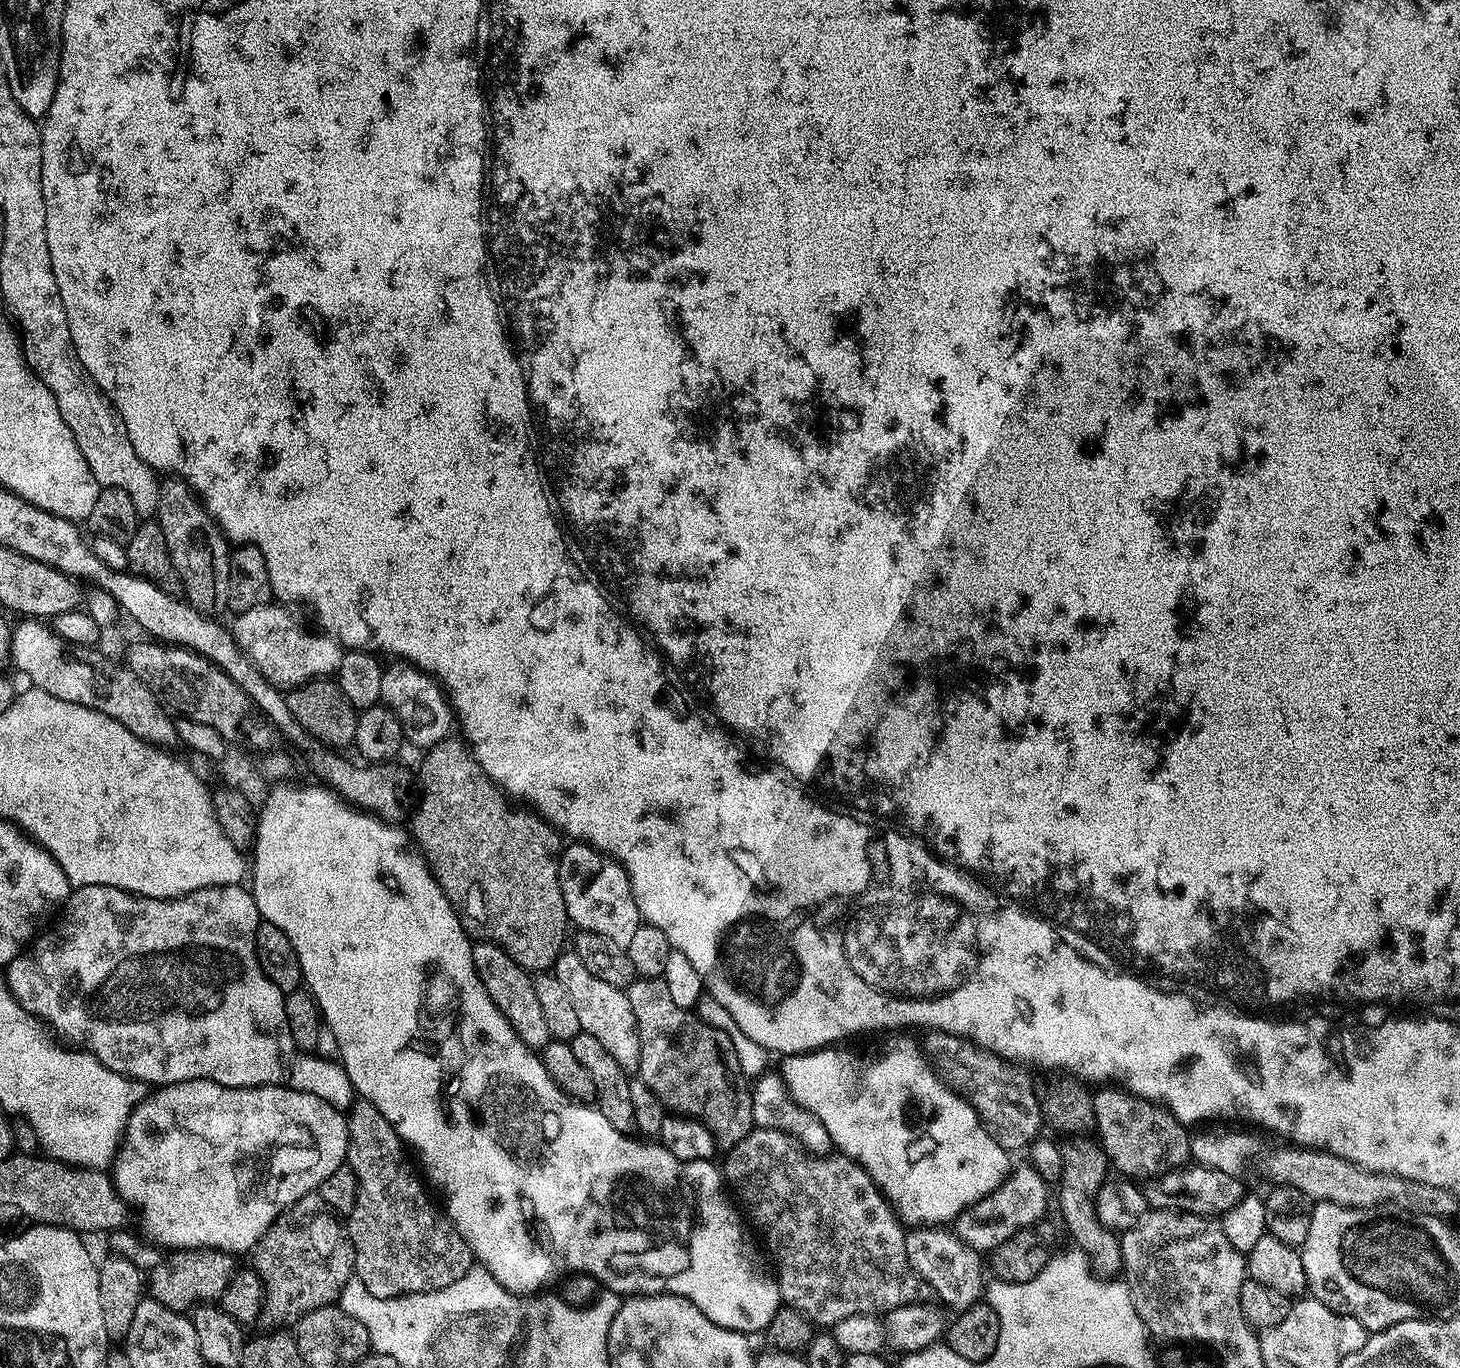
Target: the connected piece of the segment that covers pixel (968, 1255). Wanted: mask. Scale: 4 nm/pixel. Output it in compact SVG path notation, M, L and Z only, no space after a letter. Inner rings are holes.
M944 1226L913 1227L906 1235L906 1258L910 1258L910 1266L921 1281L936 1291L941 1305L949 1304L955 1310L963 1310L981 1303L986 1292L986 1279L980 1269L981 1253L962 1243L955 1231Z

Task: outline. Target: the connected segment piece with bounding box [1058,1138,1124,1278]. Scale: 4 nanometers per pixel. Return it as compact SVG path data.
M1076 1138L1061 1147L1064 1173L1058 1181L1060 1212L1064 1215L1064 1224L1068 1227L1069 1234L1072 1235L1071 1243L1084 1251L1093 1273L1101 1278L1116 1278L1121 1275L1124 1267L1120 1236L1100 1221L1096 1210L1096 1199L1100 1187L1109 1179L1110 1165L1108 1156L1099 1143L1088 1139L1090 1138Z

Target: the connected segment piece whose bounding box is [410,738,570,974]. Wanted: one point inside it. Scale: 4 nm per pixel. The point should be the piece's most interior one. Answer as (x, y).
(498, 867)

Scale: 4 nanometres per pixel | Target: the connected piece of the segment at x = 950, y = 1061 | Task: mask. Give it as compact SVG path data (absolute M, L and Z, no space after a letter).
M928 1030L923 1033L924 1044L922 1043L922 1053L936 1075L954 1094L958 1094L969 1106L978 1114L982 1126L1010 1154L1016 1151L1027 1149L1033 1140L1041 1135L1042 1117L1040 1114L1040 1103L1036 1097L1036 1085L1033 1077L1028 1077L1023 1067L1012 1063L1011 1060L1003 1060L998 1054L987 1052L984 1048L979 1048L971 1040L962 1040L959 1036L952 1036L948 1032L938 1032Z

